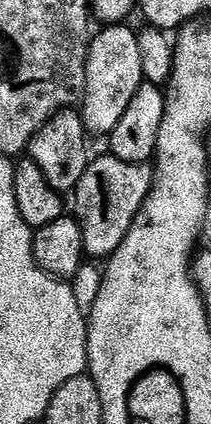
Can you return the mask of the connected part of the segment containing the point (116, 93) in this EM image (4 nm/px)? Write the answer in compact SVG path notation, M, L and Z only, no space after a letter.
M107 25L100 35L98 32L92 38L87 54L87 89L81 100L83 123L92 136L107 137L113 129L117 129L117 121L125 117L129 101L133 101L137 89L145 82L138 34L129 28L127 25Z

